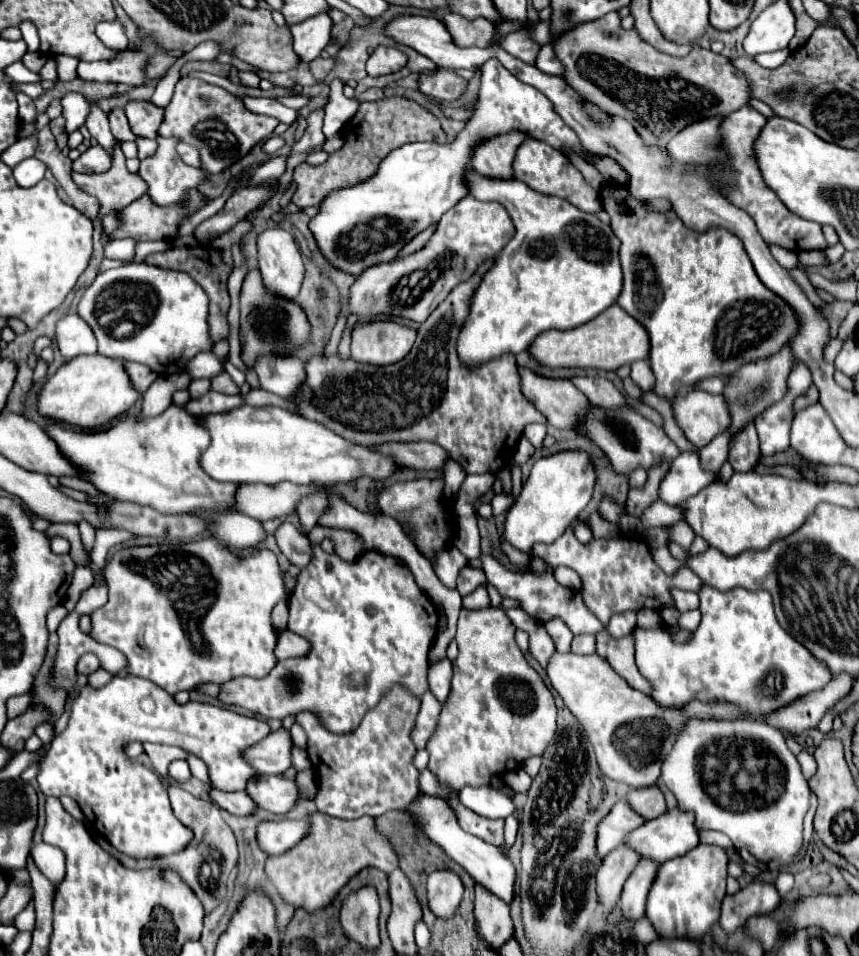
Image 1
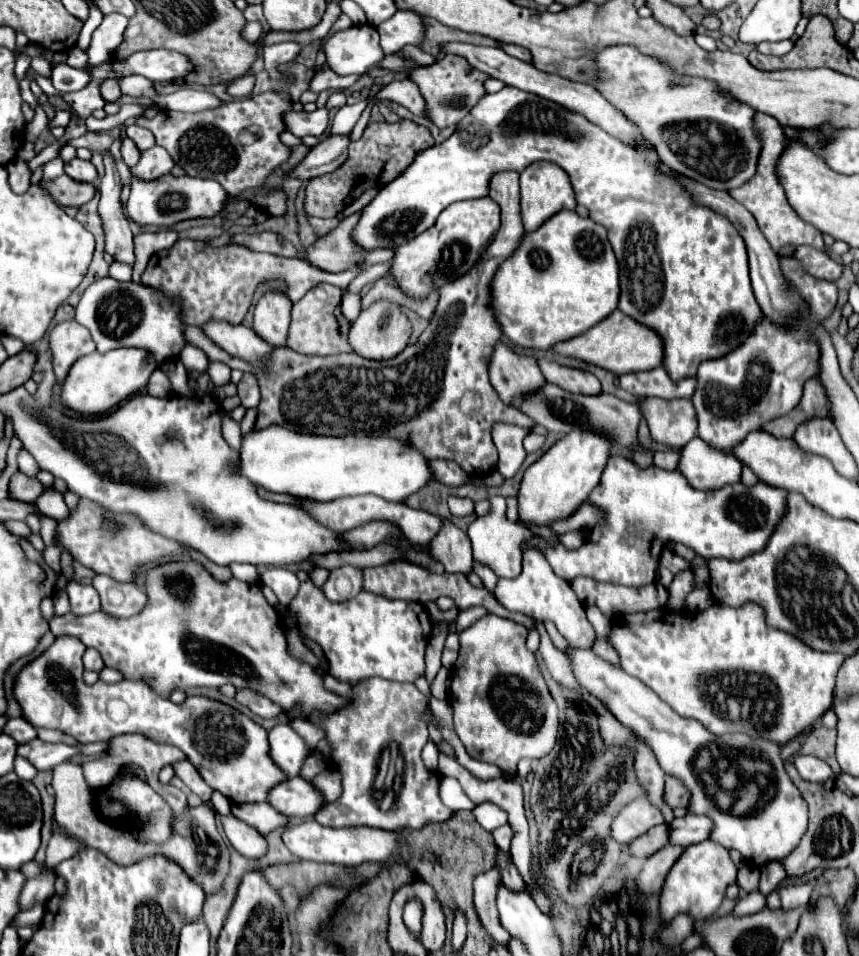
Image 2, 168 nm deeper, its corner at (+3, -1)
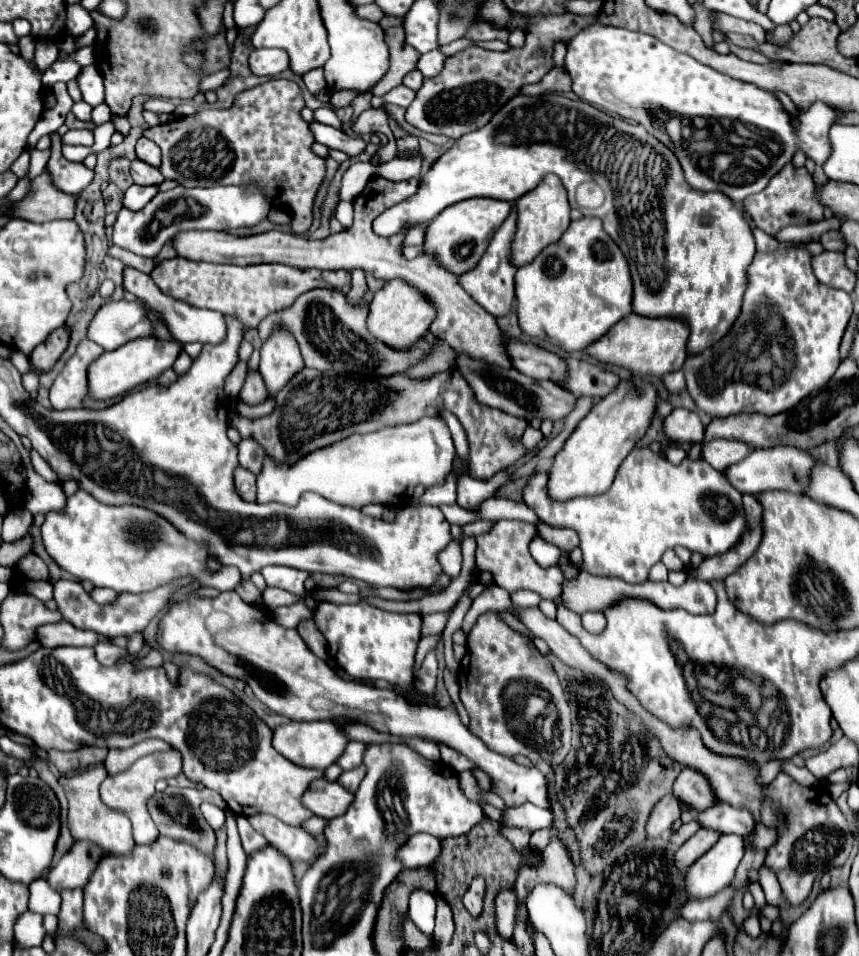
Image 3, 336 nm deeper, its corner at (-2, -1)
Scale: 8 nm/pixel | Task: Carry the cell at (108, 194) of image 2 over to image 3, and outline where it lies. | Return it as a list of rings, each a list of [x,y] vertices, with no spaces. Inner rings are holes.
[[[125,268],[123,272],[123,284],[125,284],[125,290],[129,290],[131,294],[135,294],[137,300],[145,302],[145,306],[157,314],[161,314],[163,322],[167,324],[171,336],[183,344],[187,342],[201,342],[201,344],[219,344],[223,342],[225,334],[227,334],[227,328],[225,328],[225,320],[223,320],[223,314],[219,312],[213,312],[213,310],[201,310],[201,308],[193,308],[189,304],[183,304],[171,296],[165,296],[151,280],[149,274],[143,274],[135,268]]]

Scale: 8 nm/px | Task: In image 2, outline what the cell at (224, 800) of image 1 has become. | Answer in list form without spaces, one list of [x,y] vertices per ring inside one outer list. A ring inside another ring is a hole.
[[[262,802],[262,804],[238,804],[238,806],[232,804],[232,816],[236,816],[238,820],[250,824],[260,834],[266,834],[266,832],[286,824],[286,820],[288,820],[280,812],[274,812],[274,808],[268,802]]]

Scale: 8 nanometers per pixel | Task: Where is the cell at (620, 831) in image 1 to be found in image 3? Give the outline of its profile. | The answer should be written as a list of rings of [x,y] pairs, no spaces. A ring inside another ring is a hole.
[[[667,794],[663,796],[663,800],[659,800],[649,816],[649,822],[647,822],[647,834],[651,838],[655,836],[661,836],[665,830],[669,830],[673,826],[673,822],[681,816],[681,812],[687,810],[687,806],[677,800],[673,794]]]

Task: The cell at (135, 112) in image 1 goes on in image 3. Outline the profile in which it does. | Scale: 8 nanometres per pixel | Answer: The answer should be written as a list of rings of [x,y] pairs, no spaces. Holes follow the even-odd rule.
[[[139,138],[139,142],[137,142],[137,158],[151,164],[151,166],[155,166],[155,168],[159,168],[161,150],[159,150],[159,146],[155,142],[151,142],[147,138]]]

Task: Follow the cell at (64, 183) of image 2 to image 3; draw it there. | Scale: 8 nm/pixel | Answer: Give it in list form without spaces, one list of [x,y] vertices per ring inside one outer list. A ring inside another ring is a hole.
[[[43,172],[31,182],[27,196],[13,204],[9,216],[37,224],[51,220],[71,220],[75,214],[75,200],[77,198],[73,194],[55,192],[49,174]]]

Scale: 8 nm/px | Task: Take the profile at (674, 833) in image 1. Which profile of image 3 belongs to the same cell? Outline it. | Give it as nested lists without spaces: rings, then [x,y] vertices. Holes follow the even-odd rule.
[[[717,802],[715,806],[699,812],[697,820],[703,828],[713,828],[721,834],[751,834],[755,828],[755,820],[747,808],[733,808],[727,802]]]

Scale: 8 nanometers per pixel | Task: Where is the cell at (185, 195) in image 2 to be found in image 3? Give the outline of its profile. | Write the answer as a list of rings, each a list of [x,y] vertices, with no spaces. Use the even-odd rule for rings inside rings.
[[[257,184],[215,186],[215,188],[183,188],[159,192],[143,210],[121,210],[113,224],[111,244],[125,248],[143,258],[157,258],[159,250],[181,230],[233,230],[257,226],[269,216],[271,202]]]

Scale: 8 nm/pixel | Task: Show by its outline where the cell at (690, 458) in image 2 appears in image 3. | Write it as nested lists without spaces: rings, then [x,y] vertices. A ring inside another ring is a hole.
[[[787,446],[753,450],[745,460],[741,460],[739,464],[733,464],[725,470],[727,478],[741,494],[755,494],[757,496],[757,494],[769,492],[769,490],[785,490],[785,492],[793,492],[793,494],[805,494],[805,488],[809,484],[809,476],[815,468],[815,456],[809,452],[803,452],[799,448],[793,448],[793,456],[789,456],[787,452],[789,452]]]

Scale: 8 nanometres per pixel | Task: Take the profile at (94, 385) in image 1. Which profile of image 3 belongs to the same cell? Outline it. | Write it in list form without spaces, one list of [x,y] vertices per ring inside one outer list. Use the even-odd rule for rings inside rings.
[[[147,336],[139,340],[131,340],[125,346],[105,352],[101,358],[95,360],[89,368],[89,388],[91,388],[91,398],[95,400],[107,400],[115,398],[119,394],[125,394],[127,390],[137,388],[141,382],[147,384],[167,368],[173,366],[181,352],[181,344],[175,340],[161,340],[157,336]]]

